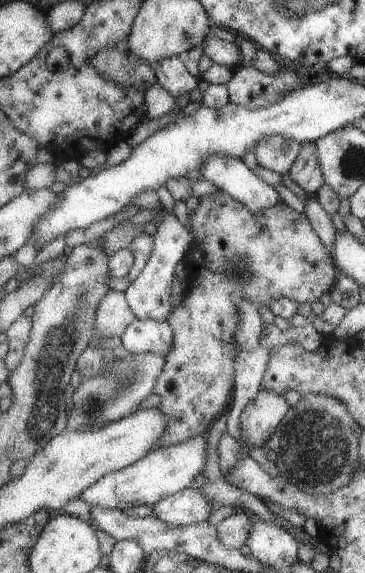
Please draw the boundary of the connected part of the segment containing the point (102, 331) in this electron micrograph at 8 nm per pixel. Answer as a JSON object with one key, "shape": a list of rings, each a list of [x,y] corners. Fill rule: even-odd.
{"shape":[[[111,289],[102,299],[97,311],[95,340],[99,344],[102,339],[123,337],[126,329],[137,319],[130,307],[125,291]]]}

